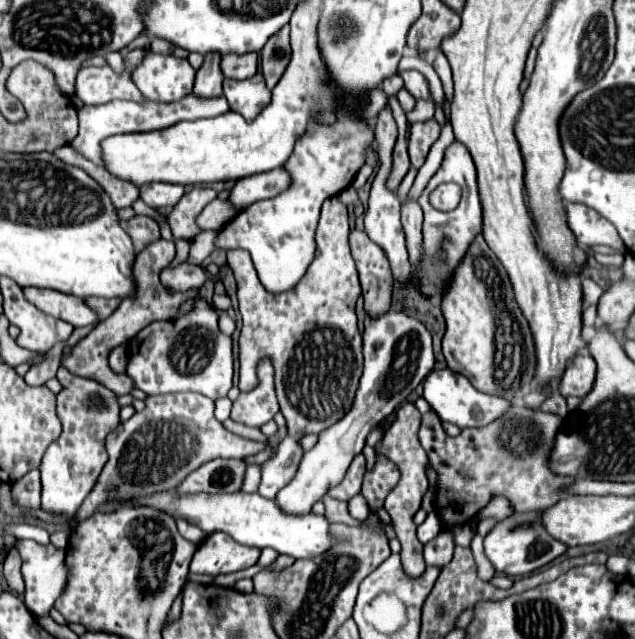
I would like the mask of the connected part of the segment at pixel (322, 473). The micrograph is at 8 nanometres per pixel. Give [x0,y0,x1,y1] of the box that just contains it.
[275,311,435,513]

